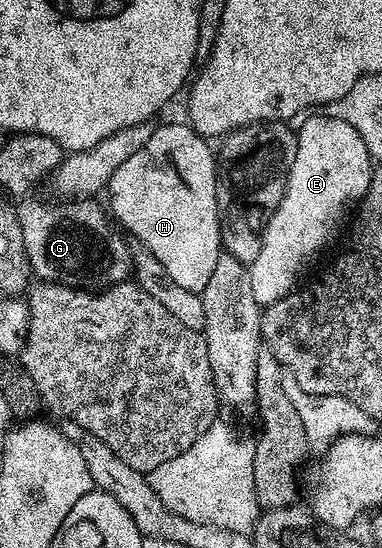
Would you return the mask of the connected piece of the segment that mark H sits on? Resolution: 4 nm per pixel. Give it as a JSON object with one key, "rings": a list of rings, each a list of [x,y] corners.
{"rings":[[[169,122],[166,126],[154,128],[151,140],[147,140],[147,144],[143,144],[143,148],[139,148],[139,152],[135,152],[135,156],[128,158],[115,176],[111,176],[107,187],[108,209],[116,225],[122,231],[130,230],[137,237],[136,241],[147,247],[151,256],[167,268],[167,276],[171,276],[179,288],[191,288],[191,292],[200,294],[203,288],[207,288],[207,280],[211,280],[211,272],[223,253],[221,219],[217,217],[217,160],[214,147],[209,147],[212,145],[192,126],[181,122]]]}

